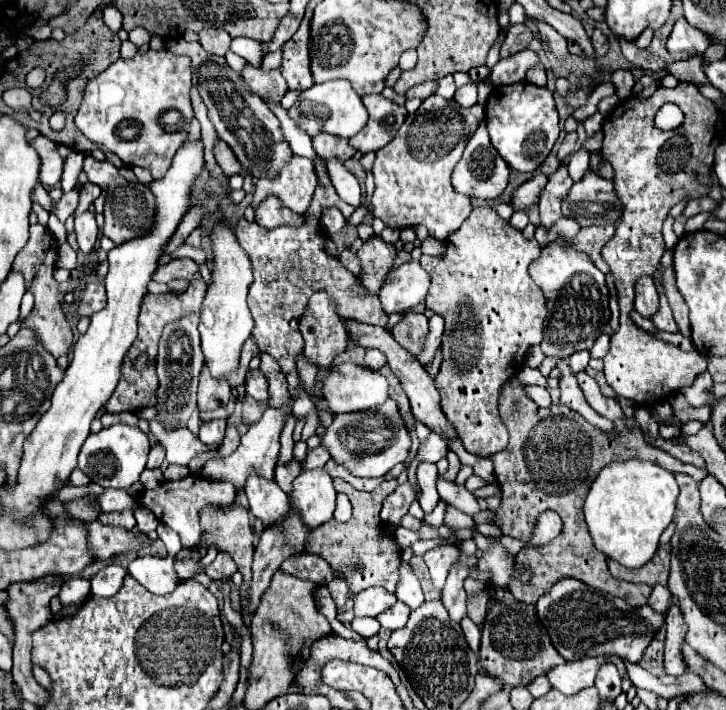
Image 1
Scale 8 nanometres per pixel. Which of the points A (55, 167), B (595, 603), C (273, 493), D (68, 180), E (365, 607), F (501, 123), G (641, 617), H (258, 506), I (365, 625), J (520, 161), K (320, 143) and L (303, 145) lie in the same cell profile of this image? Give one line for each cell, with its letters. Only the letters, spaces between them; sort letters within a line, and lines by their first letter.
A
B G
C H
D
E
F J
I
K
L

